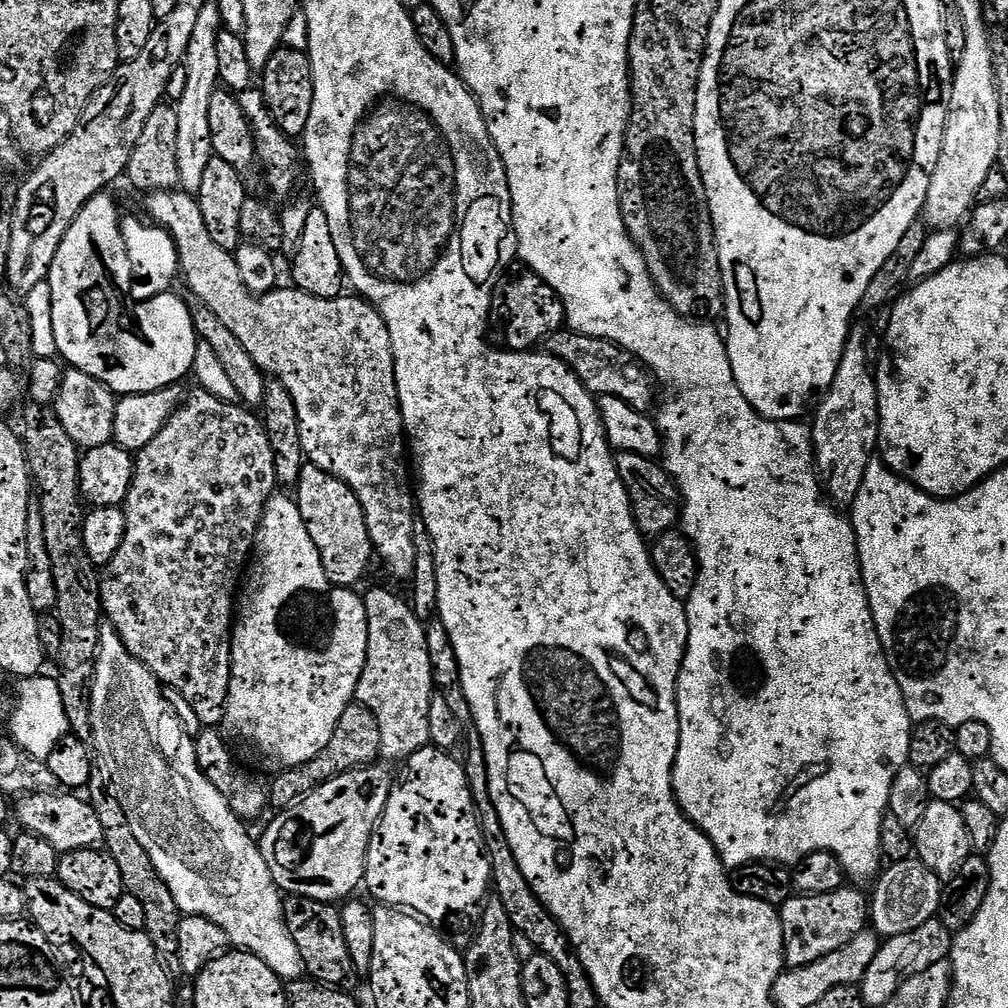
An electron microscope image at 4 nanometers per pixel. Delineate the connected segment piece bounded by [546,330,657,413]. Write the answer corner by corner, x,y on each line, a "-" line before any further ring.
561,330
548,337
546,352
549,356
557,356
593,396
622,398
622,402
626,402
626,406
634,406
634,410
647,413
653,411
654,405
657,403
657,385
654,383
653,377
636,357
631,356
618,345
602,338
583,336
571,330

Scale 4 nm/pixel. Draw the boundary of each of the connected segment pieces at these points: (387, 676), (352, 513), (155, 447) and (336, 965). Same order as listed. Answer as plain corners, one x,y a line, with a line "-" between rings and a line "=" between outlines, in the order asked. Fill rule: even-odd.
372,588
362,596
366,606
368,623
368,649
366,666
356,687
355,699
365,704
378,722
380,735
380,756
388,760
407,761
418,750
430,744
430,702
432,689
432,652
428,649
428,636
424,633
425,621
416,616
416,609
407,599
395,596
388,588
=
308,462
300,481
294,485
294,499
300,507
302,522
306,522
306,530
310,530
310,538
314,538
314,546
318,546
318,554
330,582
338,588
356,586
367,574
368,563
374,560
374,549
362,502
358,502
354,490
334,474
=
196,390
189,400
187,397
181,403
173,416
166,422
166,426
162,426
158,438
154,438
154,442
150,442
150,446
146,446
139,452
135,457
135,462
136,477
132,479
130,494
122,505
124,514
128,518
128,529
118,554
114,554
112,561
103,569
100,581
103,611
106,613
107,623
115,628
116,633
122,638
126,650
130,650
130,654
134,658
142,661
159,678
161,685
168,687
169,684
192,707
193,714
202,723
220,726
224,722
224,705
228,702
228,687
232,673
234,601
238,596
238,585
241,583
242,573
253,555
254,545
258,540
260,522
264,519
264,507
267,506
278,488
274,470
274,454
268,441
268,433
264,431
261,417
253,414
247,407
236,402
219,400
214,398
214,394
=
288,896
284,900
284,921
289,924
292,920
300,926
300,930
294,928
288,932
298,946
298,954
302,954
305,973
321,985
339,986
349,994
355,993
358,973
352,964
350,950
346,950
346,934
342,934
340,908
301,896

